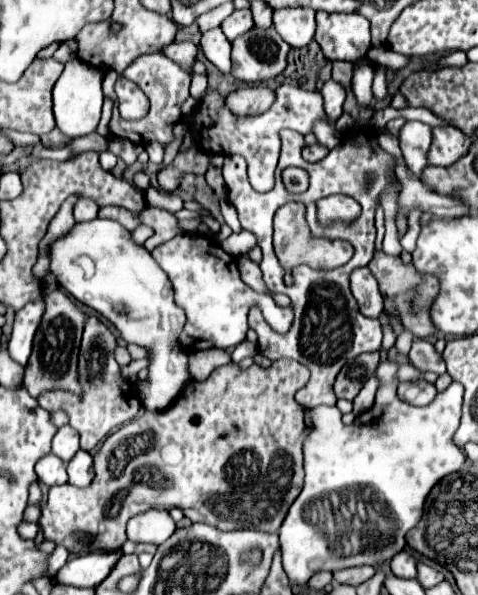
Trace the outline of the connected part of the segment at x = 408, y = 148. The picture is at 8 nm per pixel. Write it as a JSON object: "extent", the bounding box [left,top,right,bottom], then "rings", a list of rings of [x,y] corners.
{"extent":[399,121,431,177],"rings":[[[405,121],[399,133],[399,143],[407,167],[419,177],[421,171],[427,167],[425,157],[431,145],[431,127],[421,121]]]}

